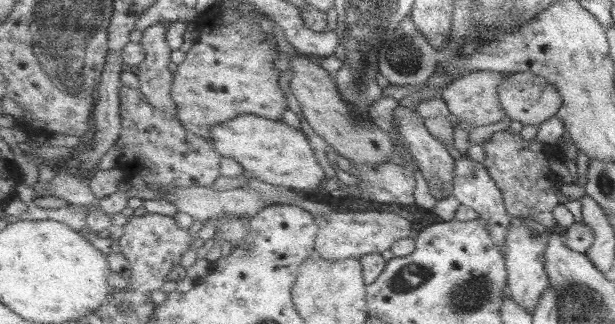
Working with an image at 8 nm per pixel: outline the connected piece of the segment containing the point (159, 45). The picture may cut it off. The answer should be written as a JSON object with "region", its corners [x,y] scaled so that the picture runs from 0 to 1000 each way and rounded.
{"region":[[[259,68],[236,93],[229,133],[239,154],[239,176],[226,204],[223,231],[241,315],[275,358],[291,361],[293,340],[281,306],[286,225],[275,216],[275,204],[281,198],[281,154],[275,142],[272,108],[273,71]]]}

